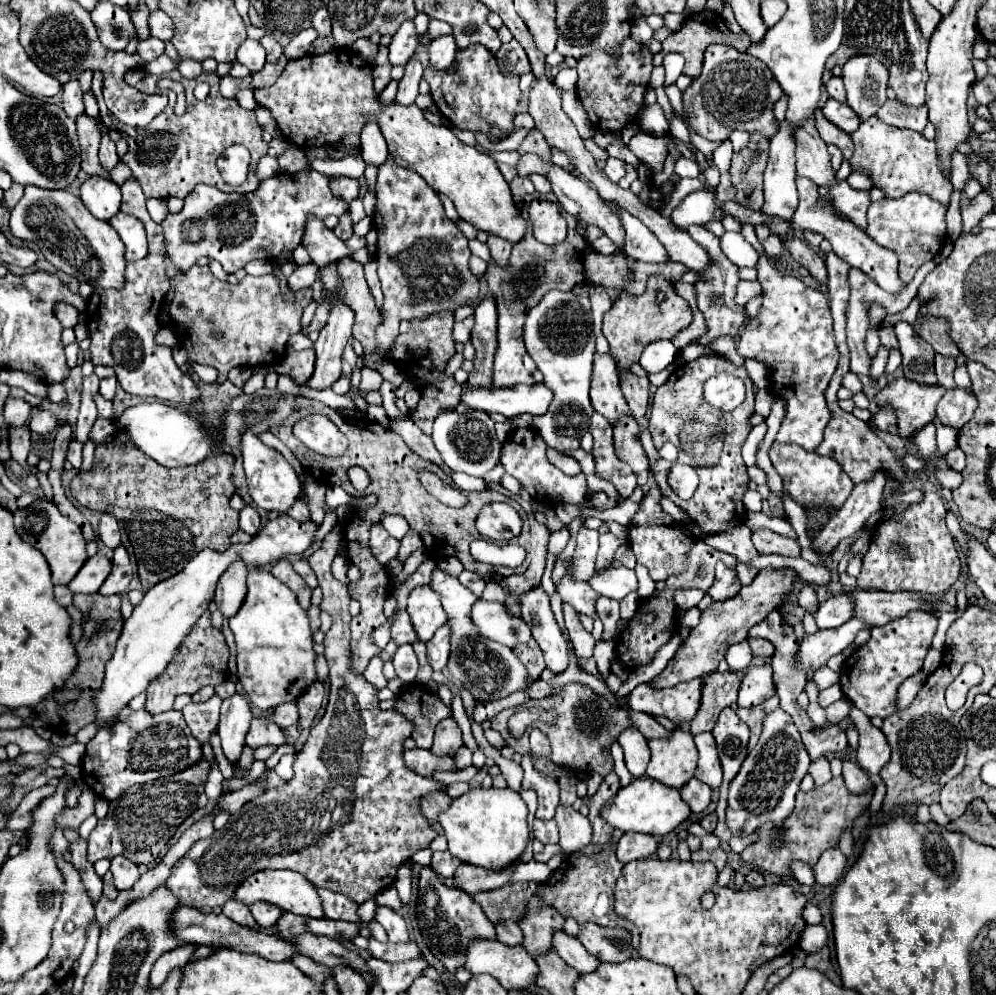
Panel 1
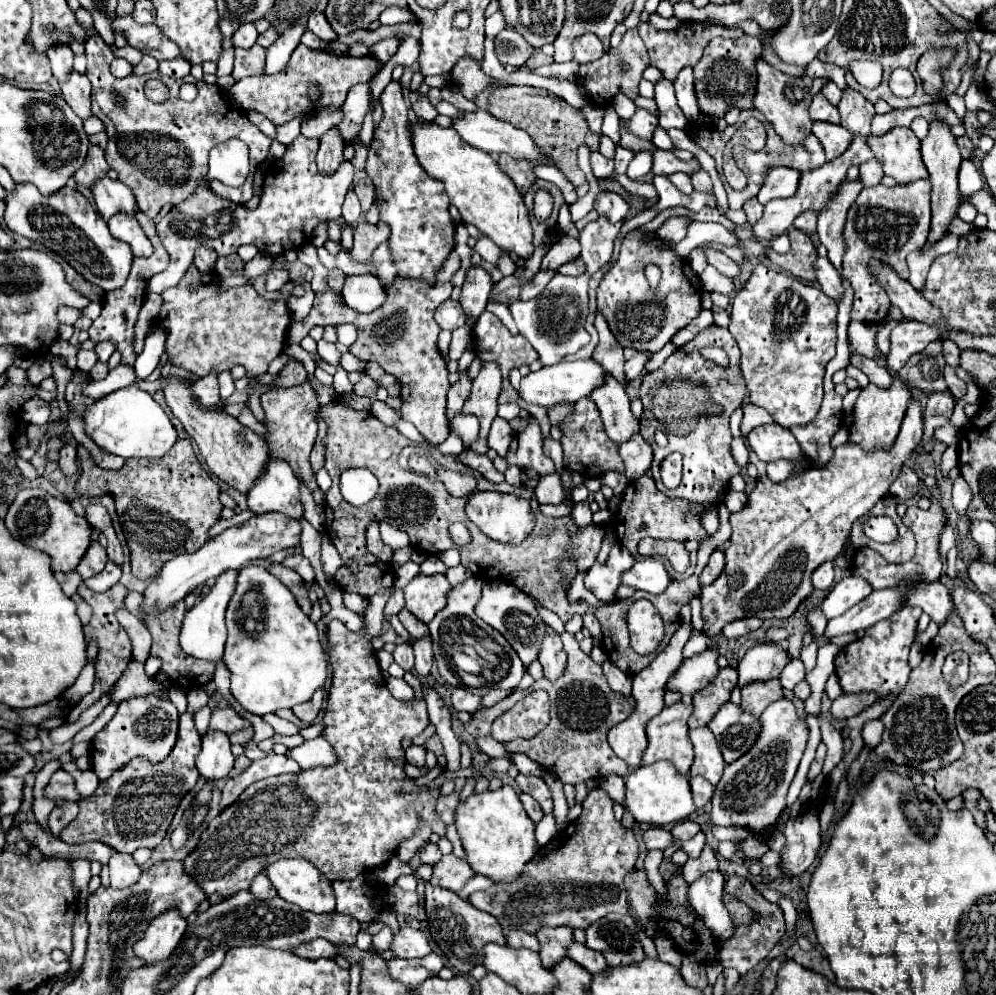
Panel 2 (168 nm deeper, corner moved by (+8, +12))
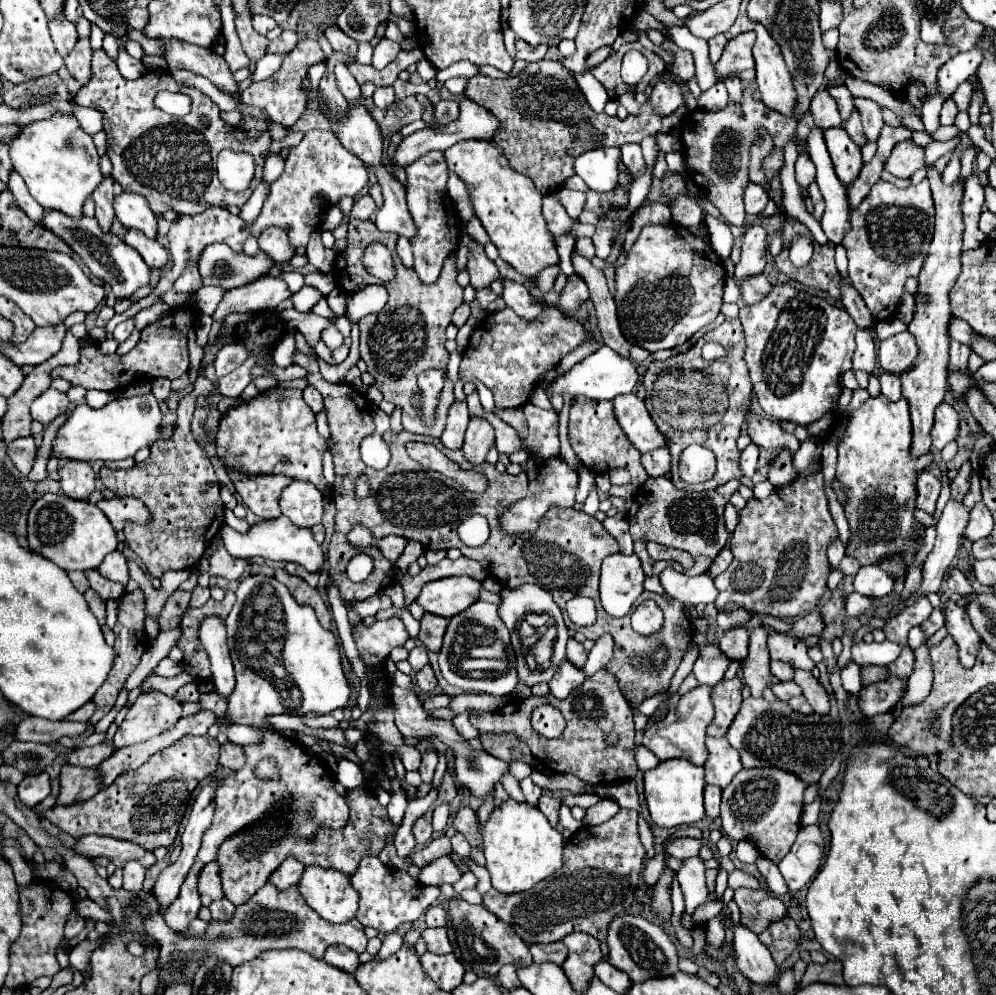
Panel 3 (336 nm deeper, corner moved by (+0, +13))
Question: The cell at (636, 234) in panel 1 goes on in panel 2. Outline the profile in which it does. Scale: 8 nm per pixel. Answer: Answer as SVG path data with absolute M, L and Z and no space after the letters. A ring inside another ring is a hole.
M692 221L688 225L688 235L684 237L684 241L680 243L670 243L670 241L662 241L658 239L656 243L674 249L680 257L688 257L692 249L696 249L698 245L706 243L706 241L716 241L716 243L724 243L724 245L738 245L738 237L734 233L730 233L726 227L722 227L720 223L702 223L702 221Z

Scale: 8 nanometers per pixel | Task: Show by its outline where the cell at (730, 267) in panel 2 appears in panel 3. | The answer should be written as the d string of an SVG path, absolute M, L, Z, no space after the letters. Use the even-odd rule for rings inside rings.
M764 274L748 276L748 280L740 282L740 290L742 290L742 300L750 306L750 304L756 304L764 294L770 292L770 282Z

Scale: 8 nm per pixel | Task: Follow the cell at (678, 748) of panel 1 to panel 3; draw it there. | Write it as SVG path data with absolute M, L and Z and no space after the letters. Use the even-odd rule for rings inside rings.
M696 686L686 696L682 696L678 706L660 724L656 724L644 732L642 744L648 746L660 760L684 758L696 766L702 766L706 762L706 756L708 756L706 746L704 746L706 726L714 718L714 706L710 702L710 690L712 690L710 686Z

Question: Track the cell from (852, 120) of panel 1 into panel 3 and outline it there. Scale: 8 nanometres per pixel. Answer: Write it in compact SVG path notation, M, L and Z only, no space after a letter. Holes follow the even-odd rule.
M826 90L816 92L816 96L812 98L812 104L810 104L810 112L812 112L812 118L814 118L816 126L822 128L822 130L842 124L836 102L832 100L832 96Z

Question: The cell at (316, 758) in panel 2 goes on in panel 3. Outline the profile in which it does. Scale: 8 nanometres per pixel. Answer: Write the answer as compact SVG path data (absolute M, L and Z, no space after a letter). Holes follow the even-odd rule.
M348 758L338 760L338 774L336 776L338 776L338 782L350 784L350 788L358 788L358 786L362 786L366 782L360 764L356 764L356 762L348 760Z

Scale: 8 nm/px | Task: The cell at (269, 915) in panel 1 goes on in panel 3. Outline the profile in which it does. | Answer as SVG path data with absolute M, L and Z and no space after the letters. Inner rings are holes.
M286 858L286 860L280 864L280 868L276 868L276 872L272 872L272 876L270 876L268 880L270 880L276 888L286 890L286 888L298 884L302 870L304 870L304 864L300 864L300 862L294 860L294 858Z

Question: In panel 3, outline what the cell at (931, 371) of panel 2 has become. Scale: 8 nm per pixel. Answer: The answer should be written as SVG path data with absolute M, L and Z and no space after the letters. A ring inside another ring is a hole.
M956 340L950 342L950 360L948 360L948 374L952 372L964 372L968 366L968 356L970 356L970 346L958 344Z

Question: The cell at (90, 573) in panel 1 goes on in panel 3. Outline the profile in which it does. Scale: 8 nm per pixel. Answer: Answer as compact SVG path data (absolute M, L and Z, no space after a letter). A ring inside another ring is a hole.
M116 550L116 552L110 552L110 554L102 560L102 564L98 566L98 572L100 572L102 576L114 580L114 582L124 584L124 586L126 586L126 582L128 582L126 558L124 558L122 552L118 552L118 550Z

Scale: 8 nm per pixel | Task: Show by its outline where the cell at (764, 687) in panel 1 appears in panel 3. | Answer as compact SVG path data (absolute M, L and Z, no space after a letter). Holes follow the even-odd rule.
M776 632L768 636L768 650L770 650L770 660L780 660L802 670L812 670L814 666L814 662L806 654L806 644L786 634Z

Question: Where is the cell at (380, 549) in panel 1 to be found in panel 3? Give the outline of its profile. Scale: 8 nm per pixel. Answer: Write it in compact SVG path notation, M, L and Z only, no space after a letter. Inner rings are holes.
M384 536L384 538L378 540L376 546L378 546L378 550L394 564L394 562L400 558L406 542L408 542L408 540L402 538L402 536Z

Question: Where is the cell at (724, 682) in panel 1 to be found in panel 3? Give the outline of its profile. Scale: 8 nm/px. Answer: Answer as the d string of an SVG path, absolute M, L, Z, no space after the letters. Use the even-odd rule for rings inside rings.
M736 676L732 680L720 680L720 684L712 686L712 704L716 710L714 720L706 728L708 736L724 736L728 726L732 724L736 712L742 704L742 680Z

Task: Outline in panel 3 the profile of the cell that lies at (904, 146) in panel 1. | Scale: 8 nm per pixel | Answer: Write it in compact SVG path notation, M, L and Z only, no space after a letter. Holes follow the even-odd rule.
M904 140L904 142L896 144L890 158L884 164L884 168L898 178L910 178L916 170L920 170L924 166L926 166L924 148L914 144L912 140Z

